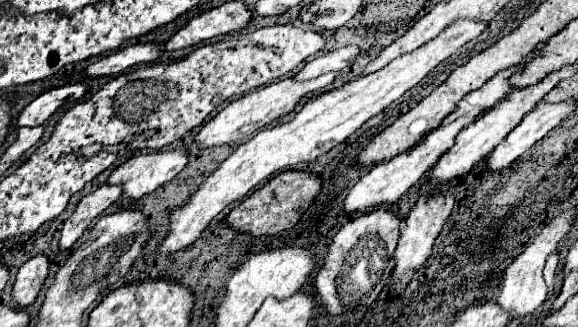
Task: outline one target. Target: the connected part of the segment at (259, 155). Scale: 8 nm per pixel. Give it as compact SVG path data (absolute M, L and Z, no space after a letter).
M457 20L455 24L447 26L439 36L425 42L417 50L403 54L389 62L385 68L381 68L375 74L361 76L349 84L345 84L339 90L323 92L321 96L309 100L299 114L291 122L277 124L273 128L259 130L251 140L241 144L201 186L199 190L189 198L187 204L171 212L171 228L167 236L163 238L159 246L159 254L173 254L177 250L183 250L191 246L199 234L207 228L207 224L229 204L241 200L251 192L257 184L269 180L271 176L283 172L289 166L311 162L319 158L321 154L329 152L343 140L347 140L357 128L361 128L371 116L385 110L389 104L393 104L397 98L401 98L407 90L417 86L437 64L447 60L451 54L455 54L463 44L475 40L483 30L487 28L487 22L479 20Z

